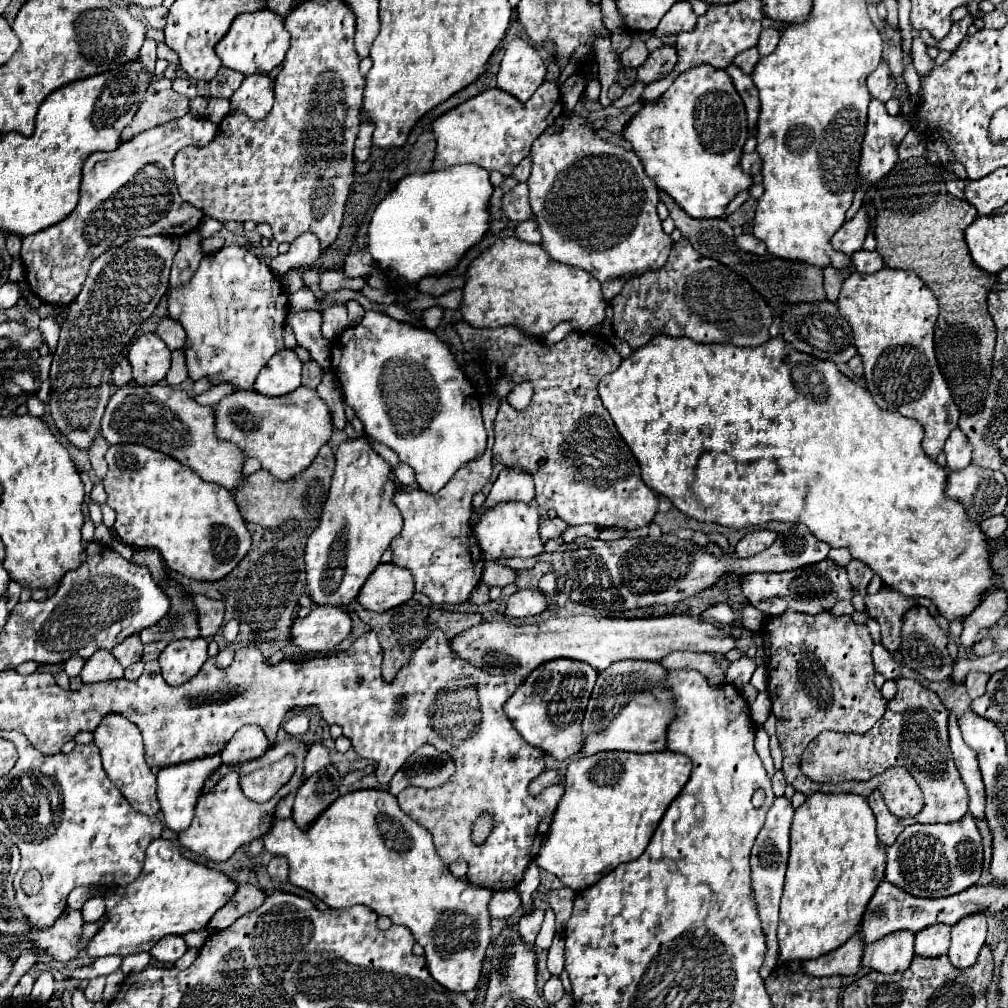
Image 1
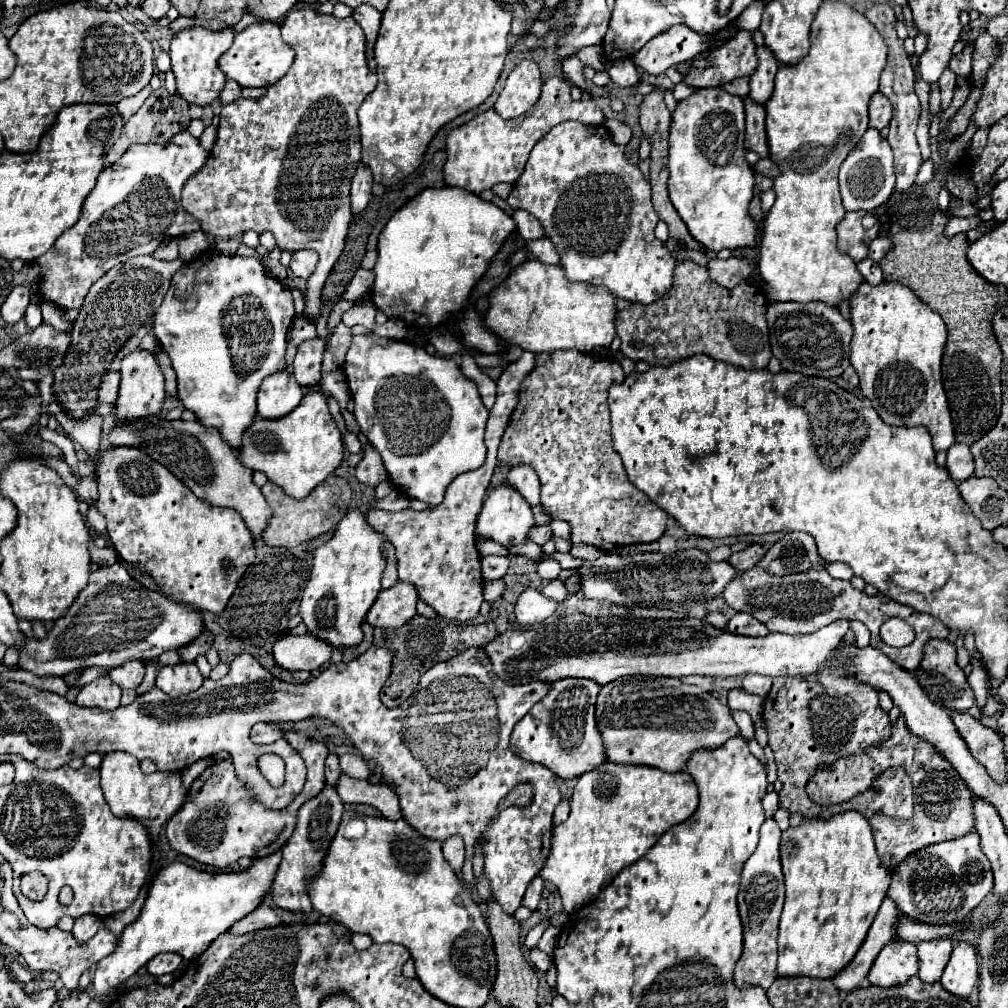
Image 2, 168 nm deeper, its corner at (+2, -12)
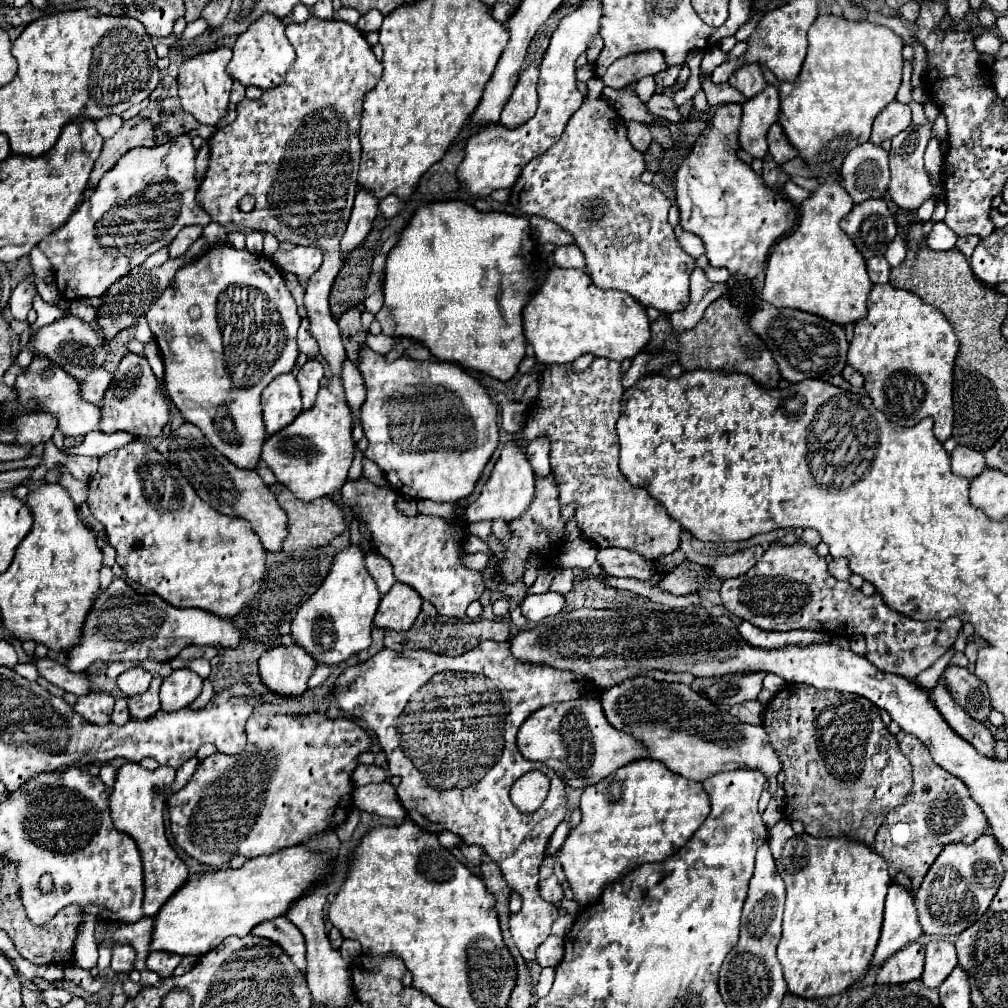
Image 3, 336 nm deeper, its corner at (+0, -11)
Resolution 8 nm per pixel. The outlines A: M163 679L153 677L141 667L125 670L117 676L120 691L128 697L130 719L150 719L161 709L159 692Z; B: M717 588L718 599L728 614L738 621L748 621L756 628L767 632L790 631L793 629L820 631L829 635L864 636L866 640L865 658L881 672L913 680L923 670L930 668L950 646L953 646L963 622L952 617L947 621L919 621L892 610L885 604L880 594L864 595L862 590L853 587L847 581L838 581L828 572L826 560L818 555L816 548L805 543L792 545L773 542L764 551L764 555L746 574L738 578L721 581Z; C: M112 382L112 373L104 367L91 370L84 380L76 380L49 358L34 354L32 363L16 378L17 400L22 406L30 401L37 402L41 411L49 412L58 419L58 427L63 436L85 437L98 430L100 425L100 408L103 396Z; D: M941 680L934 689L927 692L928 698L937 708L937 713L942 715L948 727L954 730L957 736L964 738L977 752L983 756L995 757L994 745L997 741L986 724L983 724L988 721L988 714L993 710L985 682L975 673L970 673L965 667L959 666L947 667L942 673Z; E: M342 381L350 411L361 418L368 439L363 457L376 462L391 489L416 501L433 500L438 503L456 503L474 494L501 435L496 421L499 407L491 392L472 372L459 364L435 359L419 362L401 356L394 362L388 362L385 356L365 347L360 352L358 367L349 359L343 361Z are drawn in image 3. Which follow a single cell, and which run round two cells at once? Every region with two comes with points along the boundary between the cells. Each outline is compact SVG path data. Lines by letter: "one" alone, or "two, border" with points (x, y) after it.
A: two, border (153, 677), (149, 682), (149, 686), (142, 693), (128, 697)
B: one
C: two, border (79, 381), (78, 394), (85, 400), (98, 405)
D: two, border (941, 681), (953, 699), (971, 717), (983, 722)
E: two, border (357, 367), (364, 380), (364, 388), (366, 390), (358, 415)

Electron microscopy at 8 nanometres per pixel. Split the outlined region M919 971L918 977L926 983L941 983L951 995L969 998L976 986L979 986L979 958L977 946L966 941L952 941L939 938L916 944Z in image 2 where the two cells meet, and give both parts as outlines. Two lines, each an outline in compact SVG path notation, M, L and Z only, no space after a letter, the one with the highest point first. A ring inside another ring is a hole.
M952 939L922 941L916 944L916 948L919 964L918 977L926 983L939 982L952 954Z
M953 941L952 954L939 983L951 995L969 998L973 989L979 986L977 946L966 941Z

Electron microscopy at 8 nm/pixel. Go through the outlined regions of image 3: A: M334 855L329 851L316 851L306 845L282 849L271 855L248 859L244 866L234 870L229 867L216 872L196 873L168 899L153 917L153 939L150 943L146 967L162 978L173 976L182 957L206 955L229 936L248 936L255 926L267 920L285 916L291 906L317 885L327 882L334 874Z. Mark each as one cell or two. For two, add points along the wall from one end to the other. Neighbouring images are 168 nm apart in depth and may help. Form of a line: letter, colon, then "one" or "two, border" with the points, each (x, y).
A: two, border (151, 951), (164, 950), (166, 952), (179, 953), (182, 956)

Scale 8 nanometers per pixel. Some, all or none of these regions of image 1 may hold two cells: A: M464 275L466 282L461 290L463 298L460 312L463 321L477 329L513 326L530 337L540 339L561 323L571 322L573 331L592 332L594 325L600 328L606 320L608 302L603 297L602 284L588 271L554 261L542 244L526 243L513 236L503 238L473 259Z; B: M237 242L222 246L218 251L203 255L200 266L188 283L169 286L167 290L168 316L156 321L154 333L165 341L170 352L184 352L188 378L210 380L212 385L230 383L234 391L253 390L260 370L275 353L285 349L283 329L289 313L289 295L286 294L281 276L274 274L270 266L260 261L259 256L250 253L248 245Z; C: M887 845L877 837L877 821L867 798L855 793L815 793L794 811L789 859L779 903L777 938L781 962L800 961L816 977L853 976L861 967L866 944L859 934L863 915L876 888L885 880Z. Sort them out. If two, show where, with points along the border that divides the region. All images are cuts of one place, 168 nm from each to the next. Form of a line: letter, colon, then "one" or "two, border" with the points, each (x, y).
A: one
B: two, border (167, 316), (173, 318), (183, 328), (185, 340), (182, 349)
C: two, border (858, 934), (853, 934), (842, 944), (822, 956), (801, 962)

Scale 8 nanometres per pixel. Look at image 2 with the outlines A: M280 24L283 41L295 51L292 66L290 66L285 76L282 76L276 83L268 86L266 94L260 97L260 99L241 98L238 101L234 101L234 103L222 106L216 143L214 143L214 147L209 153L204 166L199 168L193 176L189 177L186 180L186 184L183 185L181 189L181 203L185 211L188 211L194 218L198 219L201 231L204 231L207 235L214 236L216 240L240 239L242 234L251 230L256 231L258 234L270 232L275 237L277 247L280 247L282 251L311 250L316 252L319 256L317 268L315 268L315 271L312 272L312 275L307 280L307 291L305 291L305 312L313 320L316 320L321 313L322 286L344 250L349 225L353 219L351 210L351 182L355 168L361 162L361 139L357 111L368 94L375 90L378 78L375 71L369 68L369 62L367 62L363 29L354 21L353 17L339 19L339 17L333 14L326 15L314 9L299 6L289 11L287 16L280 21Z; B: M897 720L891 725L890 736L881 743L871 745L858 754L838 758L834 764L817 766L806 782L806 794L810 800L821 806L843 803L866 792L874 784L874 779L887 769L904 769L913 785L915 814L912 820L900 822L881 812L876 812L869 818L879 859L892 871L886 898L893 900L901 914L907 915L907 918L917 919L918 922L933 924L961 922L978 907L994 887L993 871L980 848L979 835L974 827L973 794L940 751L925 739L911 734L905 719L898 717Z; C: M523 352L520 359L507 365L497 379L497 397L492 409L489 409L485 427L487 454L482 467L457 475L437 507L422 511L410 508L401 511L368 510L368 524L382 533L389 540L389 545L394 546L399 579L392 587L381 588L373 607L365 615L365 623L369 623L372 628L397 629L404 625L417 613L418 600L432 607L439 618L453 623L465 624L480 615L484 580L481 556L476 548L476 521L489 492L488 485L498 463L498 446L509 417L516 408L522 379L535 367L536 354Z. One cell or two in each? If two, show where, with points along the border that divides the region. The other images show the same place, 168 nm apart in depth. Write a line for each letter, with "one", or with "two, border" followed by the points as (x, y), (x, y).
A: one
B: two, border (974, 830), (972, 829), (956, 838), (933, 842), (921, 849), (915, 850), (892, 871)
C: two, border (399, 580), (408, 581), (416, 589), (419, 599)

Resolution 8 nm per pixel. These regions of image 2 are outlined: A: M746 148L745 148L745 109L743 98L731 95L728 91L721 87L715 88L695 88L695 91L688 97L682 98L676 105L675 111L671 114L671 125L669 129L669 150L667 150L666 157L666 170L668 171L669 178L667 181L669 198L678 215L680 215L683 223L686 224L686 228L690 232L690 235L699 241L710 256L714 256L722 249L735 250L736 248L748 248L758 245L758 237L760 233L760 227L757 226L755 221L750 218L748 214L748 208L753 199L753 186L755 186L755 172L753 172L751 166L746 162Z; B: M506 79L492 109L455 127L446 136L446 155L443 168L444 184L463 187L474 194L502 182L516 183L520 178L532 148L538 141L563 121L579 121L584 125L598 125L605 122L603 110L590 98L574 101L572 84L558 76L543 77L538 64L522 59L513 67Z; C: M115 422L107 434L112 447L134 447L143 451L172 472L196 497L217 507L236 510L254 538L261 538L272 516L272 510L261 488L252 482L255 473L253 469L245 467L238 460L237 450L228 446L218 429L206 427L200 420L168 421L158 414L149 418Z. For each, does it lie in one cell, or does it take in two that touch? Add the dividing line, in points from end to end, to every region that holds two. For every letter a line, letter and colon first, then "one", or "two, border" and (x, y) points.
A: one
B: two, border (544, 78), (537, 100), (524, 114), (507, 119), (503, 118), (493, 107)
C: one

